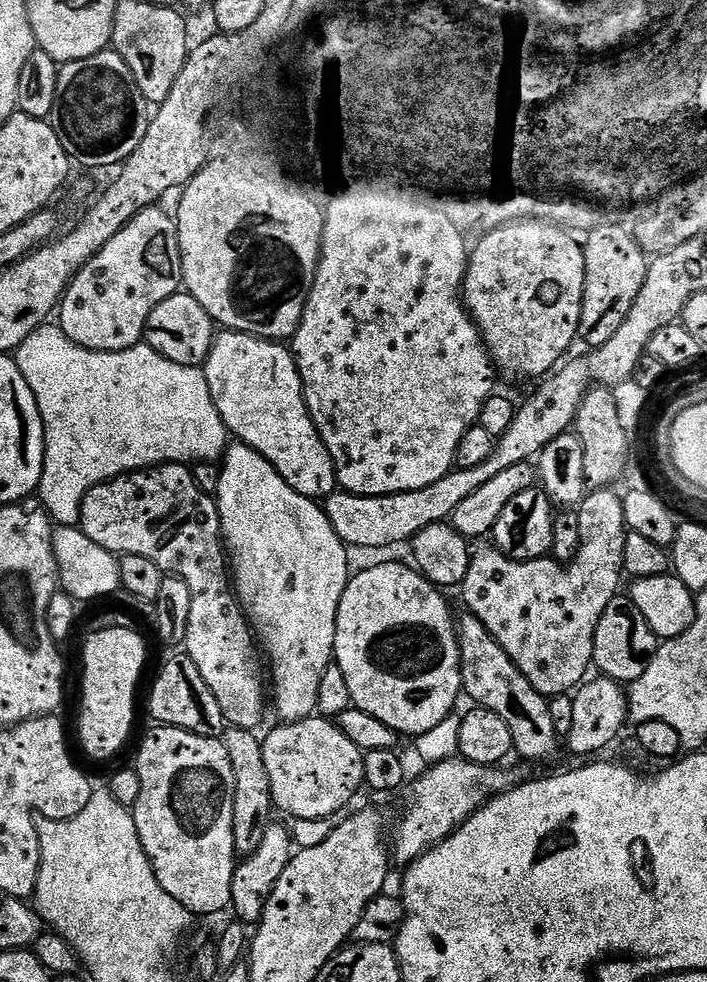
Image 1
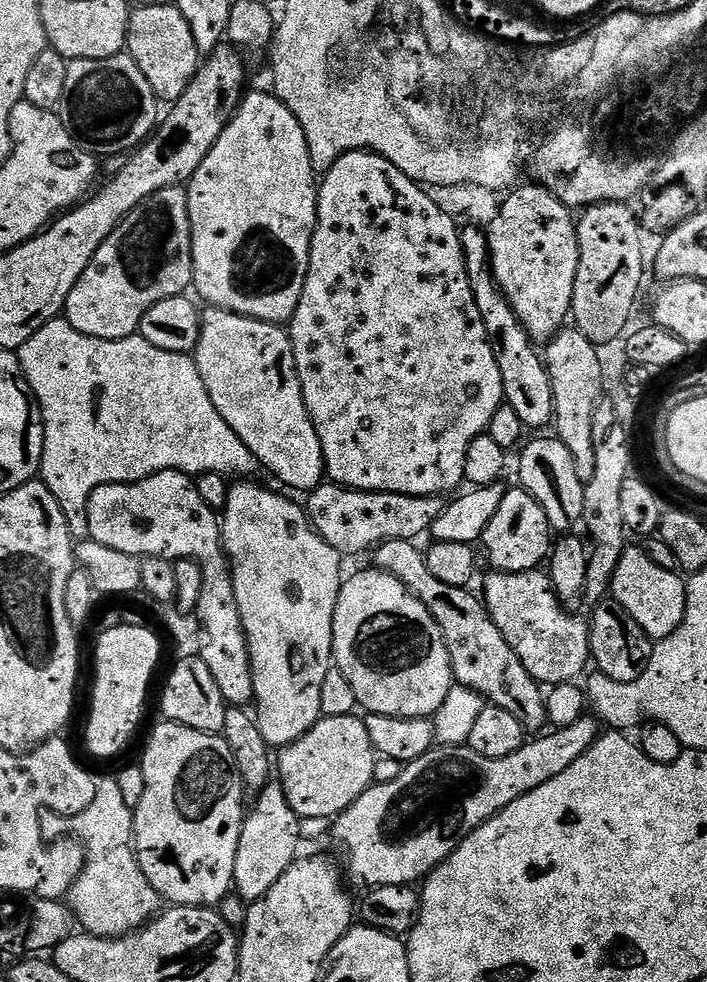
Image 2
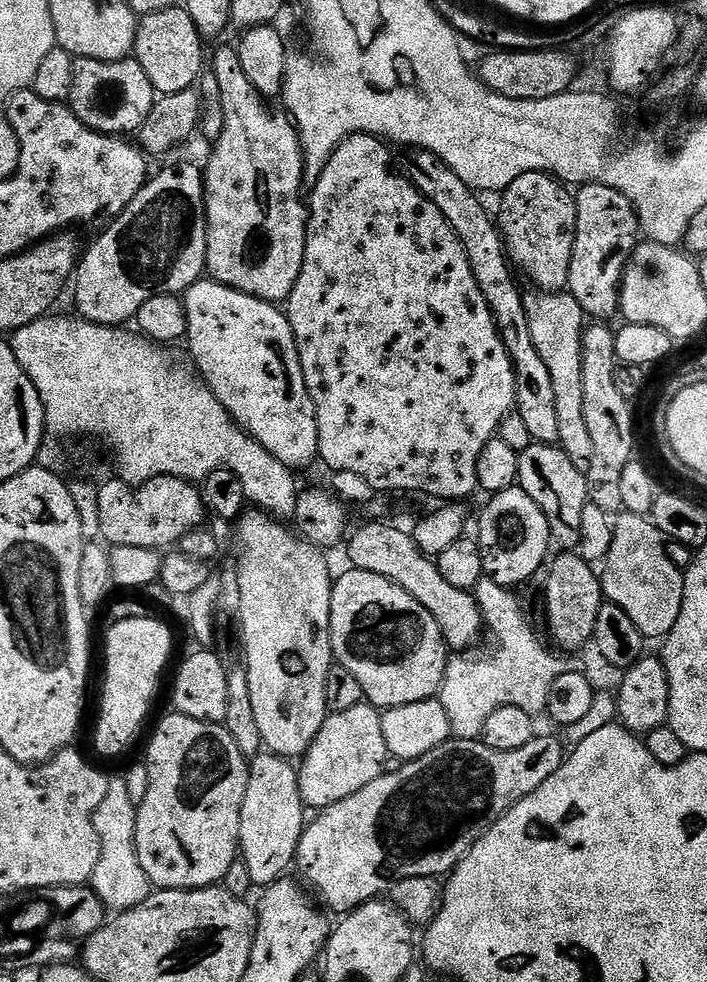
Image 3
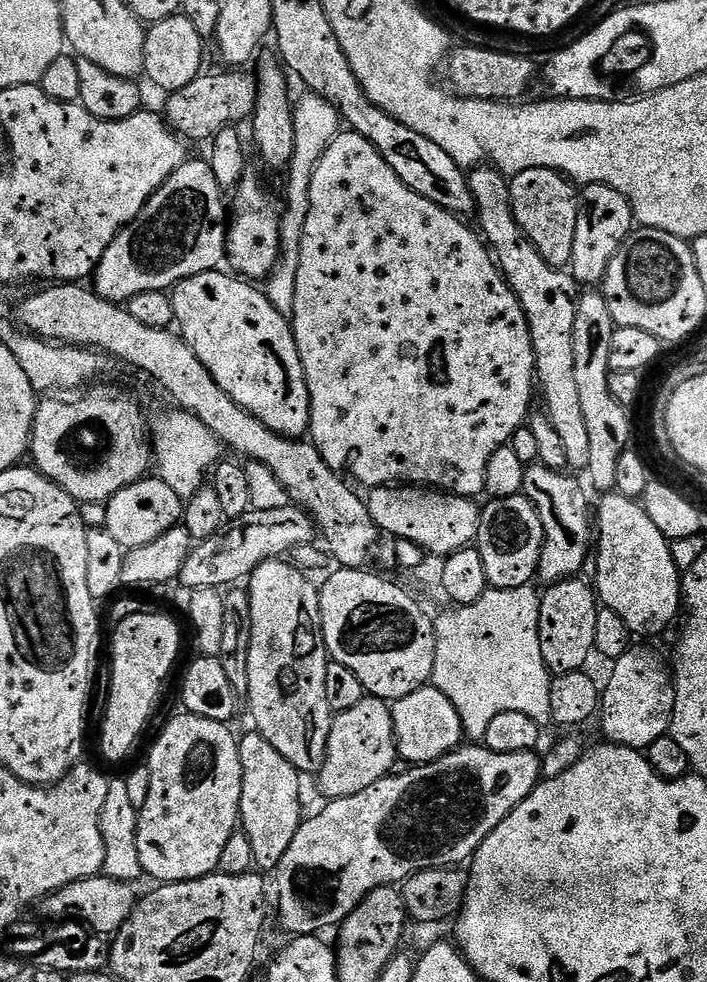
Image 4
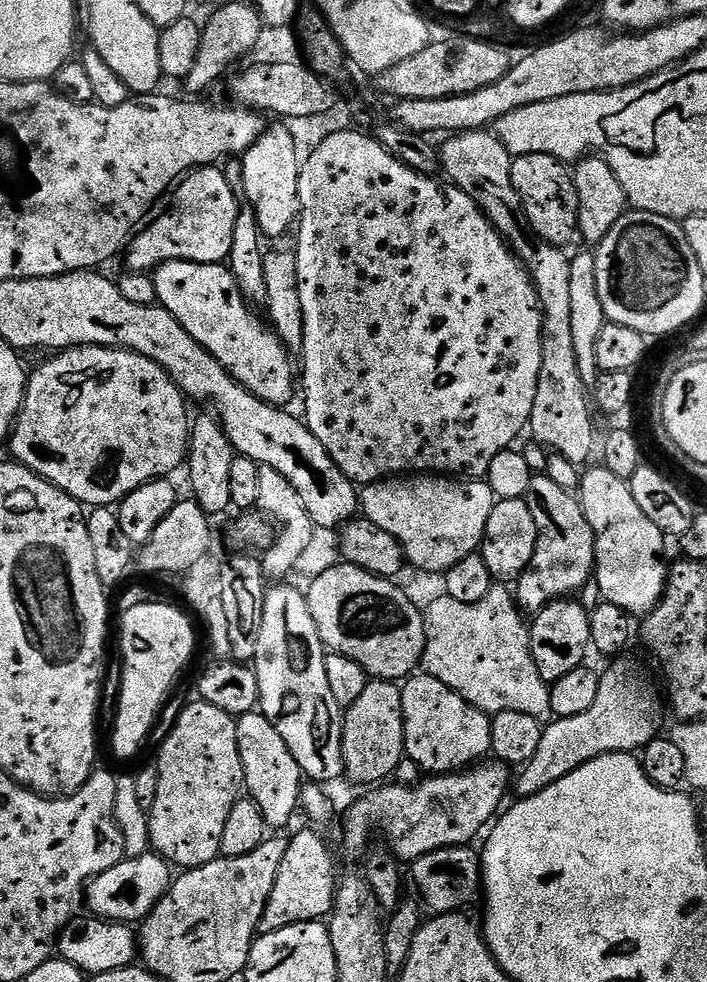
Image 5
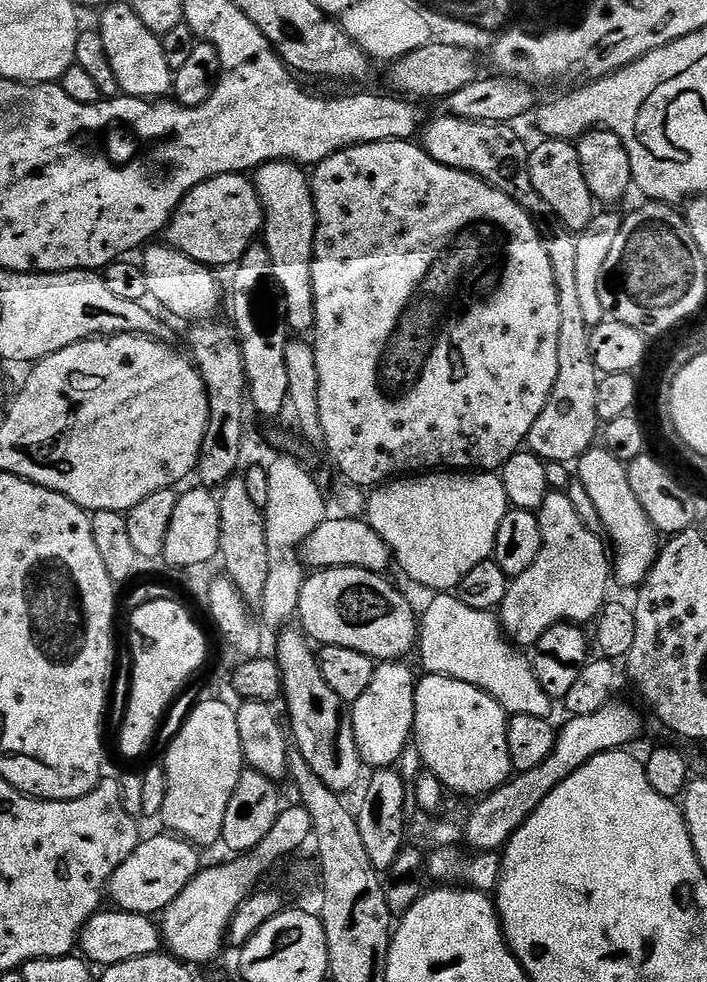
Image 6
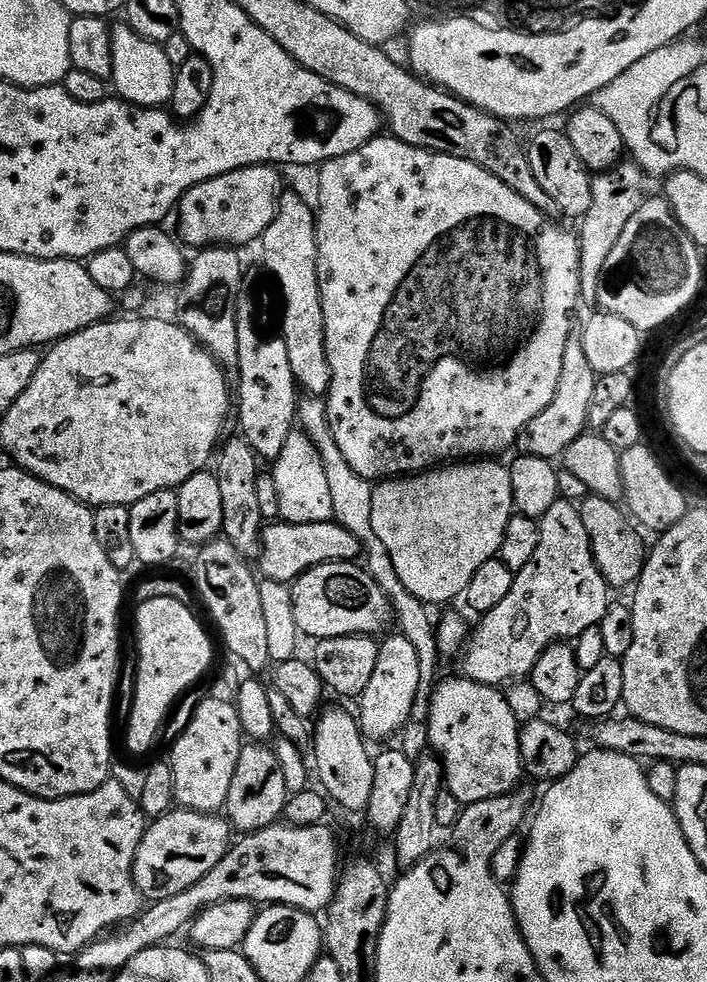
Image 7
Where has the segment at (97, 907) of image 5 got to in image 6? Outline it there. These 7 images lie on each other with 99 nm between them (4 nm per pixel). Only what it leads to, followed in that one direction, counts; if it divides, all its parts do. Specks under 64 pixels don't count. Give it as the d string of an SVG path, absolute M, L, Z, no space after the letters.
M163 834L141 839L140 845L132 851L130 858L118 866L112 875L110 885L110 900L117 909L126 912L137 912L140 915L155 917L163 913L165 908L186 890L202 867L197 845L189 844L187 840Z

